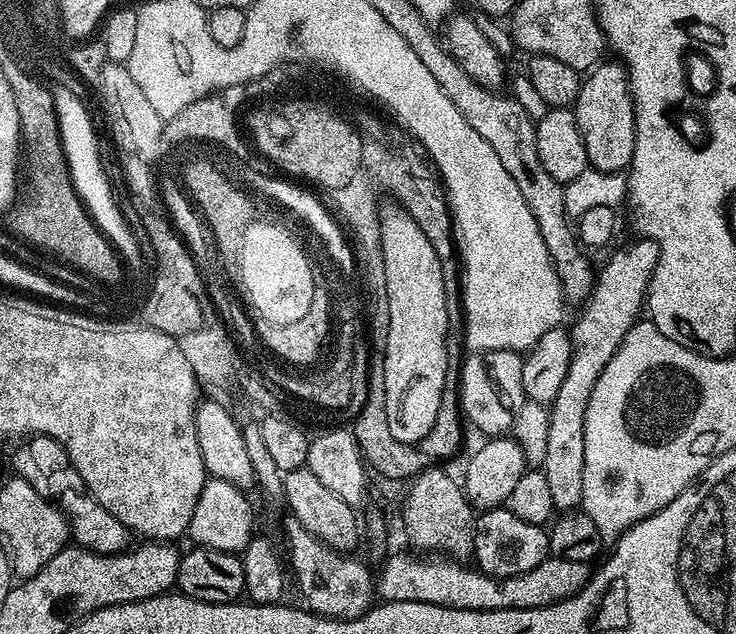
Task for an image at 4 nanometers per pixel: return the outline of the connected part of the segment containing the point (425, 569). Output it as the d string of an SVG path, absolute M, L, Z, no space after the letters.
M412 554L416 556L392 556L389 555L387 559L379 565L378 575L375 577L374 583L376 590L381 601L387 602L390 600L397 600L398 602L426 602L427 604L433 604L434 606L446 606L447 608L457 608L458 610L510 610L511 608L541 608L542 606L550 606L556 603L558 600L565 600L570 598L578 590L582 590L584 585L588 583L590 579L590 568L588 564L582 562L570 562L569 560L563 560L554 555L549 555L548 559L538 562L538 566L534 566L534 570L530 570L526 574L518 574L517 576L511 576L510 578L496 579L494 576L488 576L486 573L480 571L479 567L471 566L472 568L464 568L465 566L461 561L453 560L451 558L425 558L420 554Z

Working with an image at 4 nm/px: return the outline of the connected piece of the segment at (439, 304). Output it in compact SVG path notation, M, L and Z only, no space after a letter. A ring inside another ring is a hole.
M391 202L379 209L382 260L385 262L386 293L389 294L389 322L391 332L386 334L384 370L387 421L391 433L399 442L419 445L434 428L439 406L443 400L447 376L448 288L444 284L444 260L435 253L414 220L399 203Z

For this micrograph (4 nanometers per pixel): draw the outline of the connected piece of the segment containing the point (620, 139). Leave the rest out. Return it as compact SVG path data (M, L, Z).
M601 62L583 77L578 98L574 105L578 130L586 146L586 158L589 165L599 172L624 172L634 158L634 138L636 137L636 111L632 101L632 92L628 89L628 69L623 63L607 64Z

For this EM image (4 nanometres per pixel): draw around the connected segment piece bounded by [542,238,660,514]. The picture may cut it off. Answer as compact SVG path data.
M636 238L633 244L618 249L605 262L604 269L599 269L596 283L592 285L592 294L579 309L580 321L570 328L570 370L566 370L566 379L562 381L550 405L546 458L542 465L557 513L574 512L582 505L582 466L586 466L586 406L590 402L594 382L598 382L602 370L606 370L606 362L614 358L622 338L626 338L628 331L645 311L648 283L659 257L659 246L647 238Z

